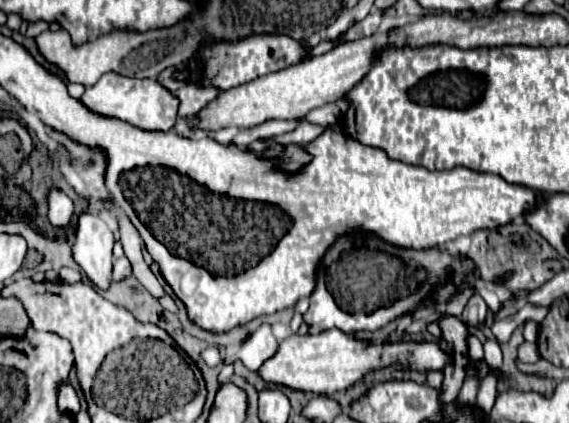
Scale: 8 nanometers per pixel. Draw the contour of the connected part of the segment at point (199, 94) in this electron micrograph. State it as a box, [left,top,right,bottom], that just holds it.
[156,70,220,120]

